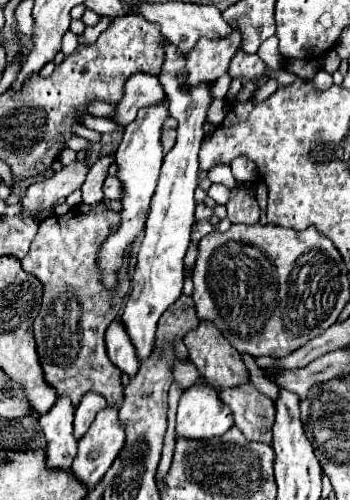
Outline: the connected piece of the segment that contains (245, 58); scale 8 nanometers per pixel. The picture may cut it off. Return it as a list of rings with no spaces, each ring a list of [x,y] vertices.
[[[238,50],[238,52],[236,52],[236,56],[232,58],[232,64],[230,64],[230,70],[228,70],[228,74],[230,74],[232,78],[238,78],[238,76],[240,76],[240,78],[242,78],[242,84],[246,84],[246,82],[250,81],[256,82],[256,90],[254,91],[255,94],[257,90],[259,90],[265,83],[267,83],[267,78],[264,76],[265,70],[266,65],[262,60],[260,60],[260,58],[258,58],[258,56],[256,56],[256,54],[246,54],[246,52]]]

